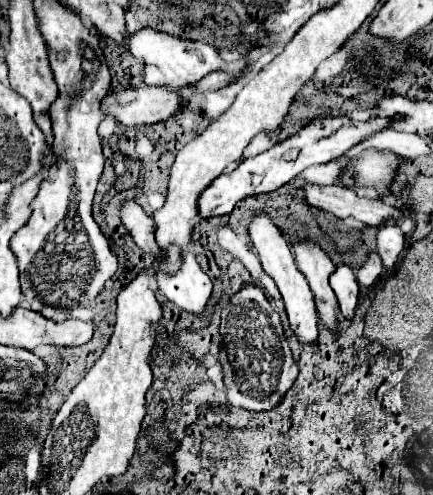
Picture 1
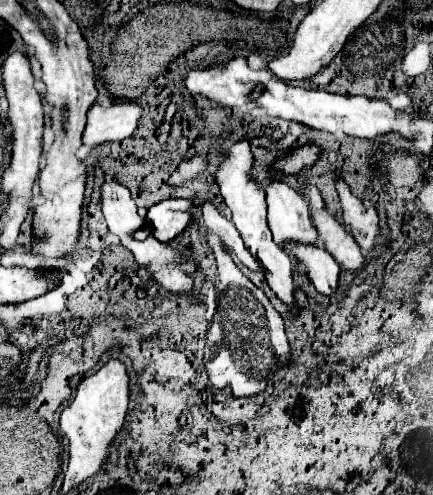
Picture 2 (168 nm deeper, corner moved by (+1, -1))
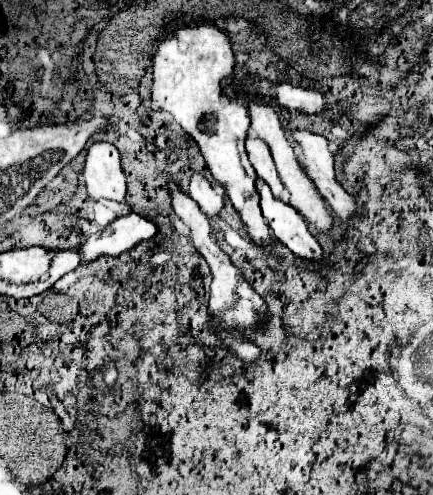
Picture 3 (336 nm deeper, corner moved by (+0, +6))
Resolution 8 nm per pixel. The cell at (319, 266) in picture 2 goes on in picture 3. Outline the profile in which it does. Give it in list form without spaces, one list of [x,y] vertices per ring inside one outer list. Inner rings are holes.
[[[256,177],[256,191],[260,193],[260,209],[274,231],[276,239],[284,243],[296,257],[304,257],[310,261],[320,261],[322,259],[322,249],[318,241],[310,235],[306,221],[292,209],[292,205],[272,197],[272,191],[260,177]]]

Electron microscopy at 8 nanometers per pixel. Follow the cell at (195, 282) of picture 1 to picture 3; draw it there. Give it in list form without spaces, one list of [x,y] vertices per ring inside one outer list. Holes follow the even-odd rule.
[[[94,141],[88,145],[82,175],[90,197],[124,201],[126,177],[120,167],[118,149],[112,143]]]

